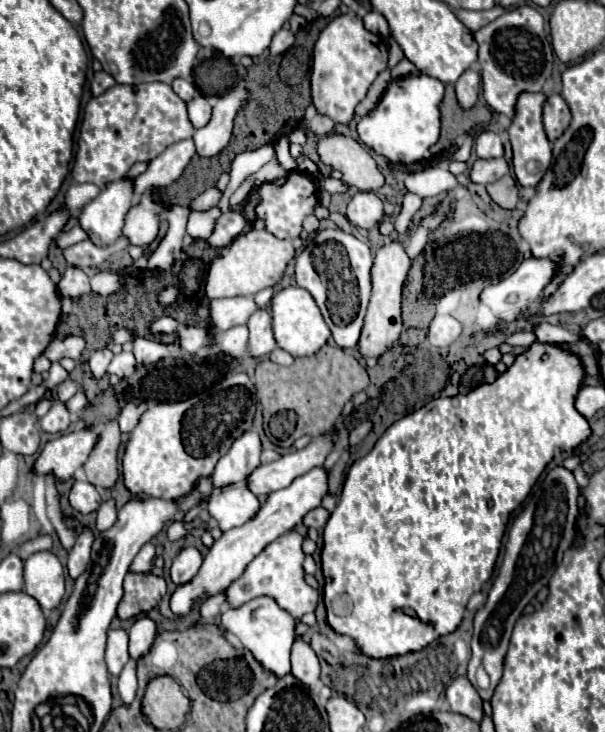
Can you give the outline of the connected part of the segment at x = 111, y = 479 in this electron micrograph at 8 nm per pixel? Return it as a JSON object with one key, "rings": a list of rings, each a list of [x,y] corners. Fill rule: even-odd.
{"rings":[[[112,420],[98,432],[98,442],[84,464],[84,472],[90,484],[100,488],[114,486],[118,478],[118,462],[116,462],[118,446],[120,446],[120,430],[118,422]]]}

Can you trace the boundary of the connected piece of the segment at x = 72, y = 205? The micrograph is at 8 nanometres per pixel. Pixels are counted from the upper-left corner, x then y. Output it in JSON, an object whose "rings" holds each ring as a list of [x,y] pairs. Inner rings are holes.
{"rings":[[[72,184],[70,188],[68,188],[68,192],[66,192],[66,208],[70,210],[70,212],[78,212],[80,208],[78,206],[86,206],[90,200],[94,200],[96,198],[96,194],[98,194],[100,190],[94,186],[94,184]]]}

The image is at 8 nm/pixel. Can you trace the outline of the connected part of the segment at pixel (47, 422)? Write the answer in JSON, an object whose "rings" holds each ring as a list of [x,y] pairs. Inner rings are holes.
{"rings":[[[54,402],[54,406],[48,410],[44,418],[40,418],[40,426],[44,432],[64,432],[70,424],[70,412],[64,402]]]}

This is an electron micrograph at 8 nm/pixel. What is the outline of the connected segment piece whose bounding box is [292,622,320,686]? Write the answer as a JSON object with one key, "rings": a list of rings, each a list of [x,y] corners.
{"rings":[[[298,622],[298,624],[296,624],[296,642],[294,642],[294,646],[292,646],[292,674],[294,674],[300,682],[312,686],[312,684],[318,682],[320,664],[318,664],[318,658],[316,658],[314,650],[310,648],[310,644],[306,644],[306,642],[302,640],[302,634],[304,634],[304,632],[302,632],[300,626],[302,626],[302,624]]]}

